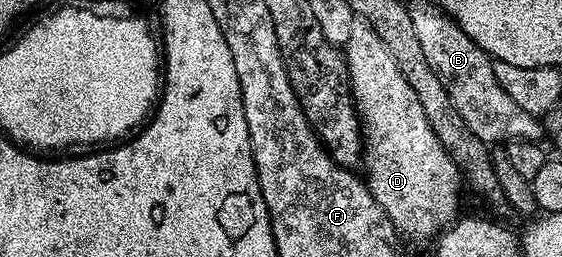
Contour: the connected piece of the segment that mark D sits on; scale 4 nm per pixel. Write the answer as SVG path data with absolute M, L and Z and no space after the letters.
M357 17L353 21L345 54L347 72L351 78L351 96L363 128L361 167L367 170L367 187L376 205L390 217L391 226L400 236L434 240L460 218L459 190L464 190L465 183L459 174L459 166L449 157L441 141L437 141L437 133L433 133L429 117L425 117L425 109L421 109L421 101L417 101L417 93L413 93L401 69L397 69L397 61L393 61L389 49L385 49L385 41L381 41L375 30L361 18Z

